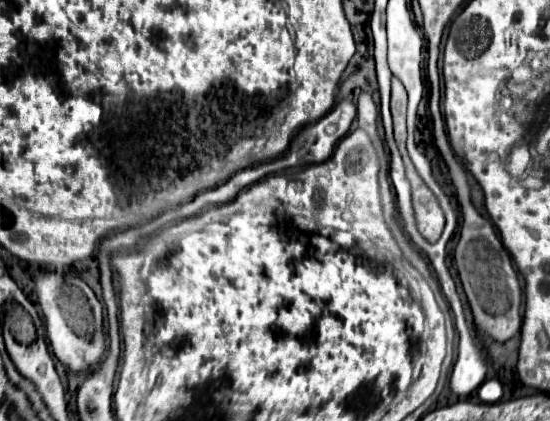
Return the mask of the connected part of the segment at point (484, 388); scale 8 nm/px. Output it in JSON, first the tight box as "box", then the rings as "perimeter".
{"box":[479,379,503,403],"perimeter":[[[491,379],[491,381],[485,381],[481,387],[479,387],[479,399],[483,403],[497,403],[501,399],[501,393],[503,393],[503,387],[497,379]]]}

